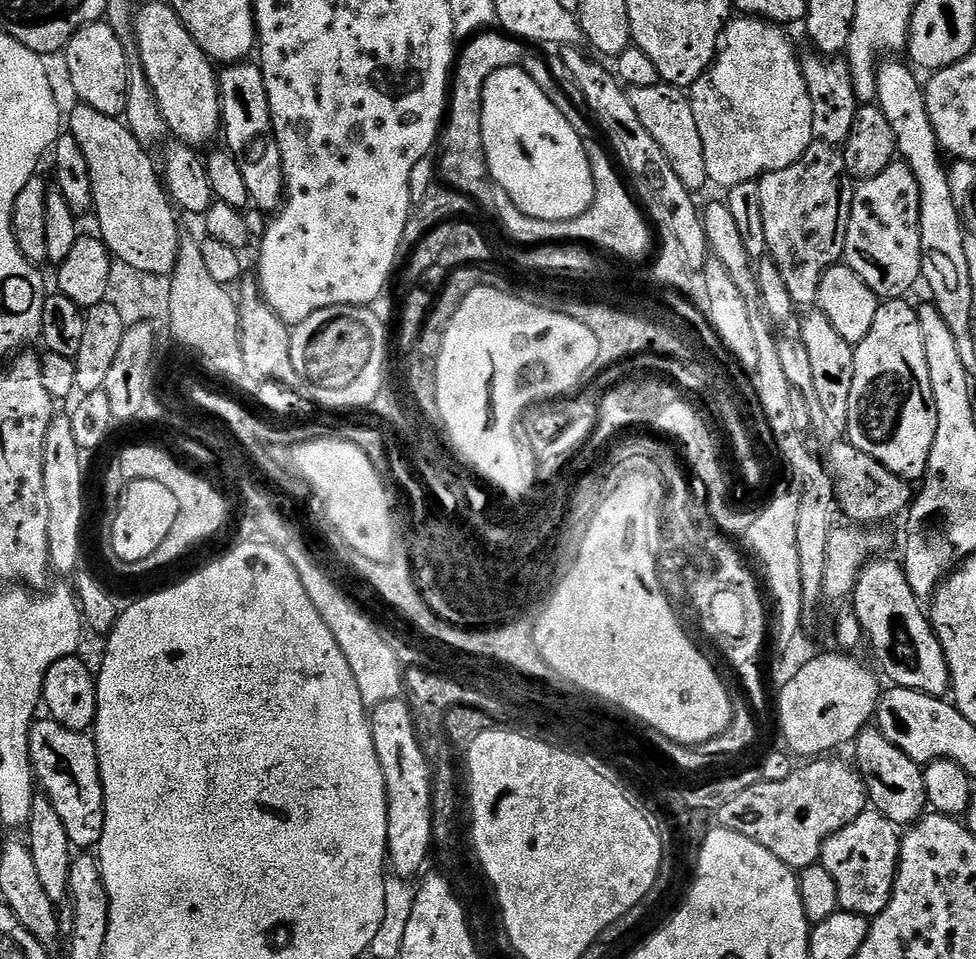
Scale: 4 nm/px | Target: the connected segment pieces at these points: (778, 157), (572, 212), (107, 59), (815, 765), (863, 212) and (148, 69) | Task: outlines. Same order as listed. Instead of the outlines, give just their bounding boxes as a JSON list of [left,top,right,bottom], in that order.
[[690,14,816,190],[478,67,596,226],[62,22,128,117],[715,758,869,870],[842,162,924,301],[135,3,220,146]]

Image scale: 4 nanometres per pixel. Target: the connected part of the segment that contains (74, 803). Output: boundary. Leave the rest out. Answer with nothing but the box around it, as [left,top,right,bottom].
[28,718,104,849]

